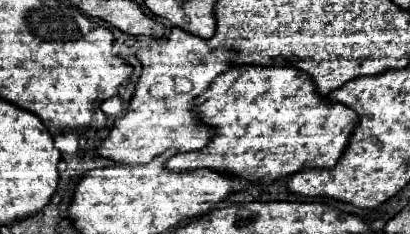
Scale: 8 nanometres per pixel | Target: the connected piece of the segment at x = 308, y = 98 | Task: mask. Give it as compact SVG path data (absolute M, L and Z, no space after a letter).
M232 66L220 74L212 86L200 94L200 98L196 98L196 110L204 124L216 128L214 136L202 150L172 156L166 162L170 170L184 172L194 168L212 168L238 178L272 182L286 174L296 174L302 168L334 166L342 156L342 150L346 150L354 126L358 126L358 114L354 114L354 110L340 102L326 102L326 98L318 94L312 78L294 66Z

